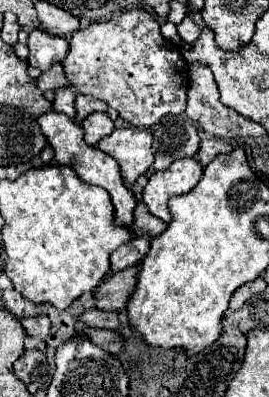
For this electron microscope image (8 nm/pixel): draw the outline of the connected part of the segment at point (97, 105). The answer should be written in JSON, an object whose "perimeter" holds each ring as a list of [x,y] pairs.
{"perimeter":[[[79,94],[77,100],[75,100],[75,110],[77,110],[75,122],[81,124],[87,118],[87,114],[91,114],[91,112],[107,112],[107,106],[101,100],[93,100],[91,96]]]}

